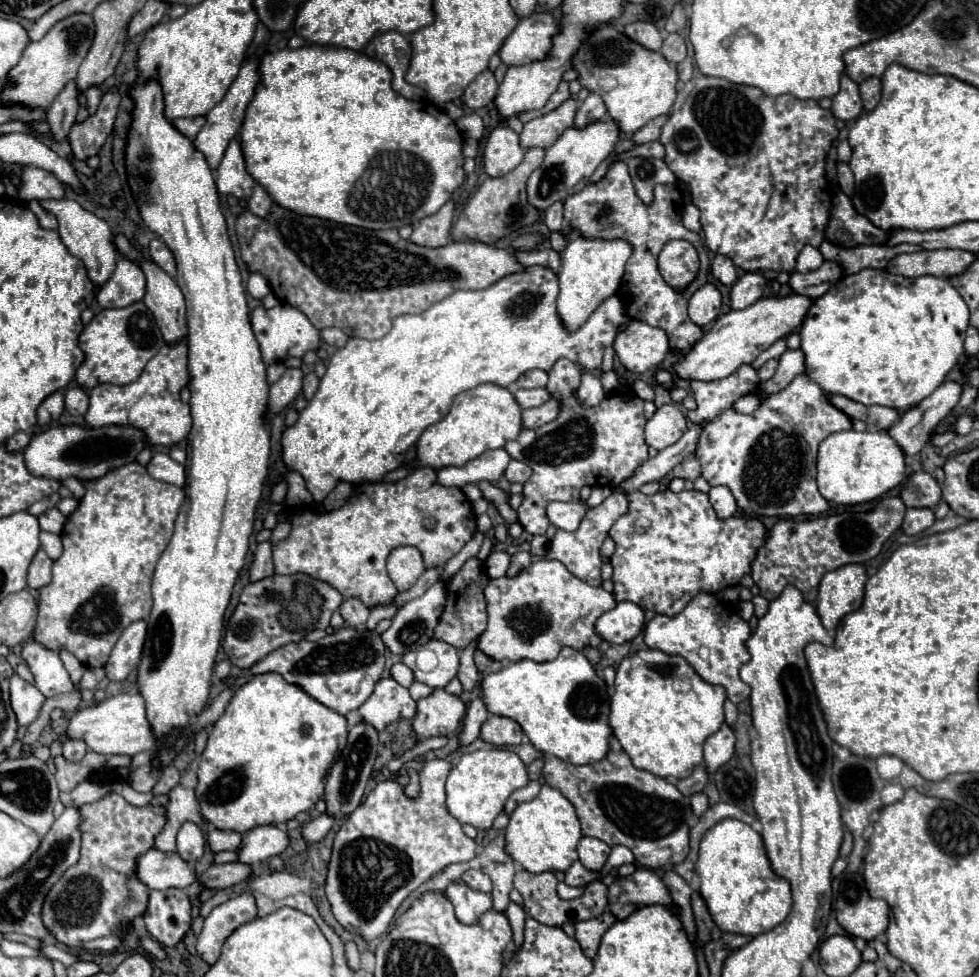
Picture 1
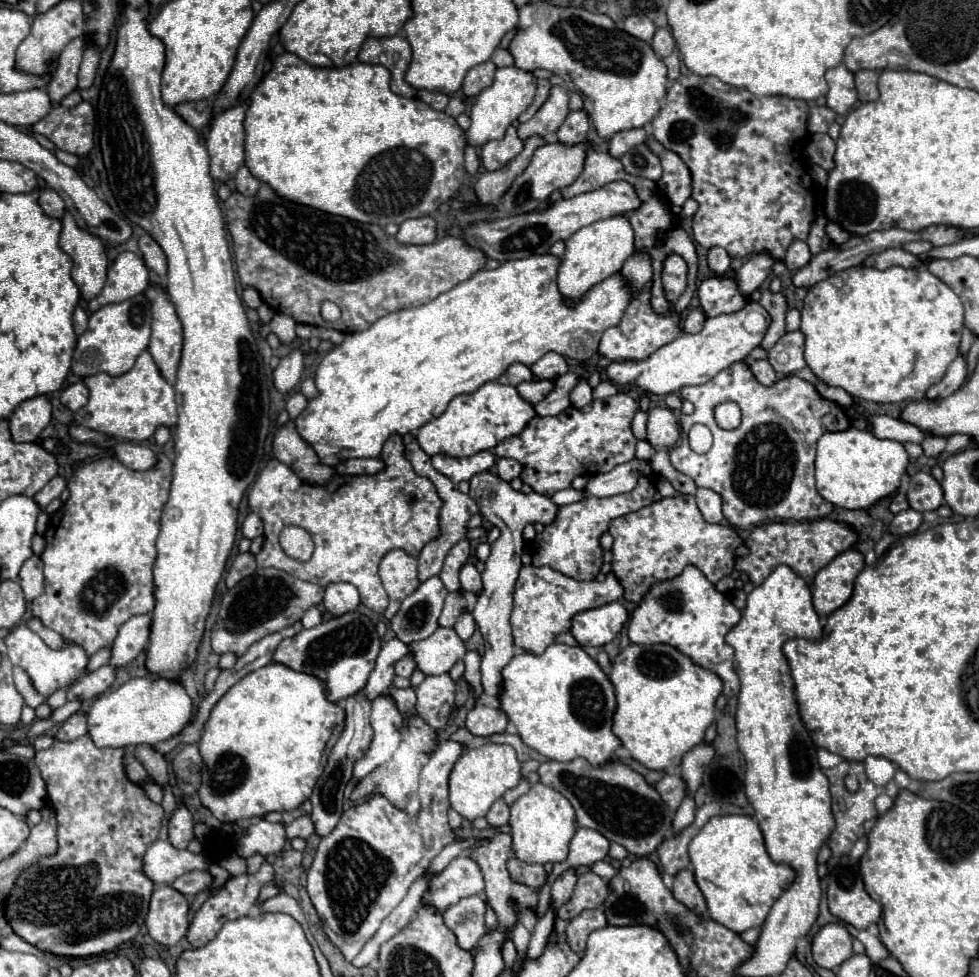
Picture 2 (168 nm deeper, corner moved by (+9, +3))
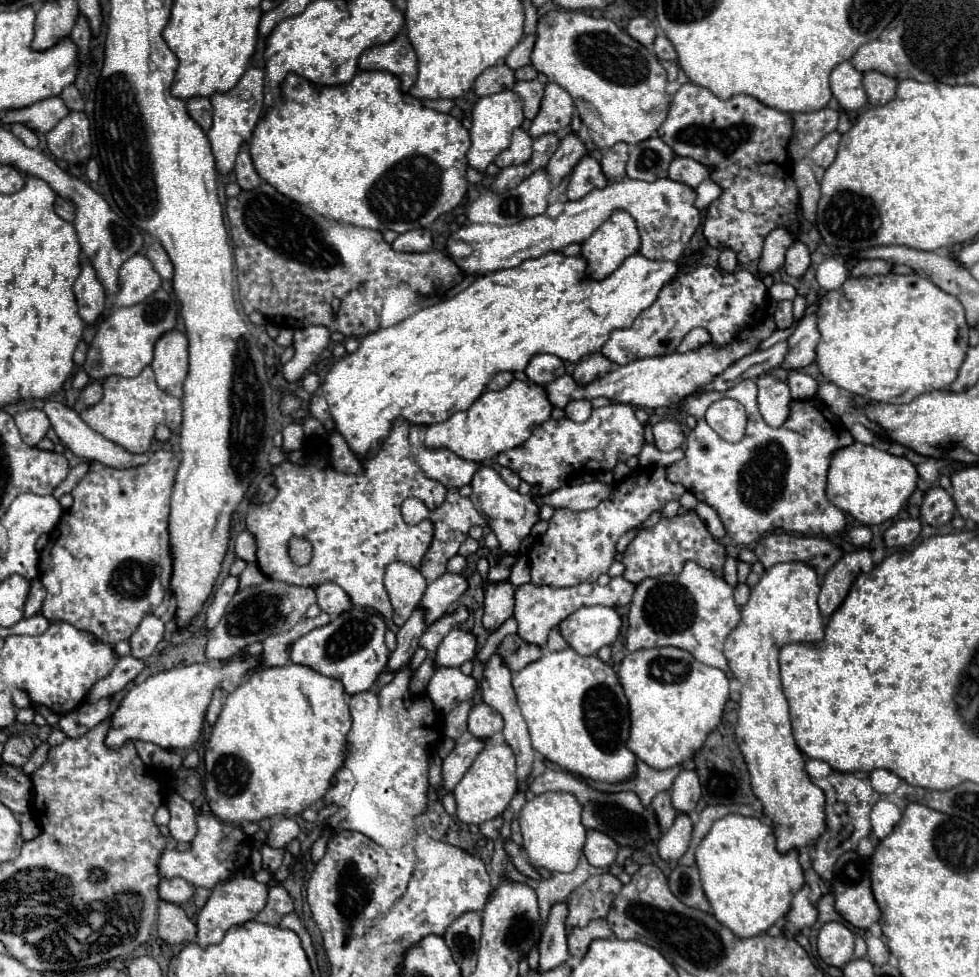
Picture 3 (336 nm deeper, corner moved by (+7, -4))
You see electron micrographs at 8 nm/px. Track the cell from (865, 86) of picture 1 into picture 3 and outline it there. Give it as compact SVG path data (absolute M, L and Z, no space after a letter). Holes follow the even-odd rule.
M868 71L868 73L864 73L862 83L864 83L866 95L868 95L868 103L872 107L876 107L876 105L886 105L894 97L898 81L888 75L882 75L878 71Z

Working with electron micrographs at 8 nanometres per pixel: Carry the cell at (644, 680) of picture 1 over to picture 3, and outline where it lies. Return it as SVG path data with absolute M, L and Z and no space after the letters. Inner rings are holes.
M660 647L660 649L640 649L628 653L618 667L618 679L624 687L628 709L630 709L630 741L626 747L646 765L654 765L654 769L670 769L680 765L684 759L694 757L704 745L710 731L722 719L724 705L728 701L728 679L720 669L702 665L688 651L676 647Z

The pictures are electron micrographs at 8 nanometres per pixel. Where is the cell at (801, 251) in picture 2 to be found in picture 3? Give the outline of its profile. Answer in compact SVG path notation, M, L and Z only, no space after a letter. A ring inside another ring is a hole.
M794 241L794 245L786 253L784 269L792 277L804 275L804 271L810 267L810 251L802 241Z

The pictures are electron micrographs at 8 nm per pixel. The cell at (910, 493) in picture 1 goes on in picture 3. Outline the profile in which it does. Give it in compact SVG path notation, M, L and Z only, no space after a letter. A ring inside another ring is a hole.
M932 487L926 491L922 507L920 507L920 519L932 527L940 527L952 519L954 513L954 501L942 487Z

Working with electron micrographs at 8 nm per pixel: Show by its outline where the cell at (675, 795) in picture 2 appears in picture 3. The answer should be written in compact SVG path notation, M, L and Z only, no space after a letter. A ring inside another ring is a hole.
M658 793L652 801L652 807L656 811L656 817L658 817L658 823L660 823L660 829L666 831L670 829L670 825L674 823L678 811L674 809L672 801L670 801L670 793Z

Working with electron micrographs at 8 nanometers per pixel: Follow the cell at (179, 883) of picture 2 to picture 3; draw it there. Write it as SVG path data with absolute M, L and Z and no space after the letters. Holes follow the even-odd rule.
M162 879L158 893L160 893L160 899L182 905L188 901L188 881L184 881L184 879Z

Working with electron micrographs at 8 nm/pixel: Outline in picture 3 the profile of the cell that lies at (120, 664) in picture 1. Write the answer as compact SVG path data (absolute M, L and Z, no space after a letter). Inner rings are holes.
M154 615L144 617L142 623L138 625L138 629L128 639L132 657L138 657L138 659L150 657L152 651L156 649L156 645L160 643L162 635L164 635L164 623Z

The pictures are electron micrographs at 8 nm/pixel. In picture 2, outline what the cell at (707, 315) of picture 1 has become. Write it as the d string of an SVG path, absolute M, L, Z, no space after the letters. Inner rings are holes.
M698 308L690 310L684 318L684 332L686 334L698 334L704 326L704 320L706 320L706 316L702 314L702 310L698 310Z

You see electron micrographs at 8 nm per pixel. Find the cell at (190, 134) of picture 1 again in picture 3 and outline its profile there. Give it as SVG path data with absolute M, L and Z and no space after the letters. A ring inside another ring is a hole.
M194 97L194 99L188 99L186 101L186 109L188 109L188 115L204 129L208 131L210 125L212 125L212 105L206 97Z

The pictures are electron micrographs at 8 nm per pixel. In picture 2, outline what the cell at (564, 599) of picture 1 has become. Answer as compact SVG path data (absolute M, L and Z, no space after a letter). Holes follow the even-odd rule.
M524 566L516 582L514 610L510 616L514 644L524 648L526 652L542 654L558 634L570 630L570 622L574 614L620 600L622 594L624 594L624 588L612 572L606 574L604 582L598 582L598 580L578 582L548 566L540 566L540 568Z

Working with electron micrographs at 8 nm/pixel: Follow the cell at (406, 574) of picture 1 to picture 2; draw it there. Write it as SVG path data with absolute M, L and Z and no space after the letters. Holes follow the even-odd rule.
M404 550L388 552L380 562L380 580L390 596L390 604L384 612L384 618L392 620L394 614L400 610L402 600L420 586L416 558L412 558Z

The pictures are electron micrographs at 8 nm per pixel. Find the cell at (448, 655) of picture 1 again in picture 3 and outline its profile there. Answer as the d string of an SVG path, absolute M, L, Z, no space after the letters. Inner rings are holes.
M452 629L436 649L436 667L460 667L476 655L476 639L466 629Z

